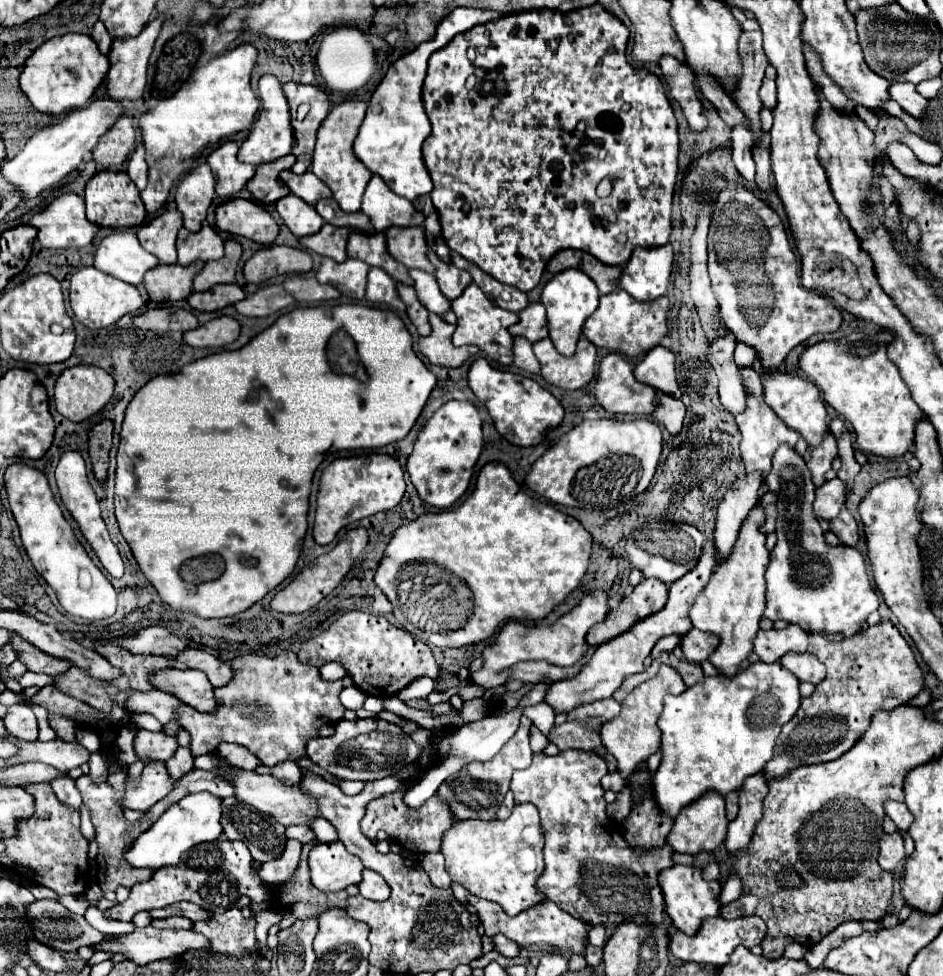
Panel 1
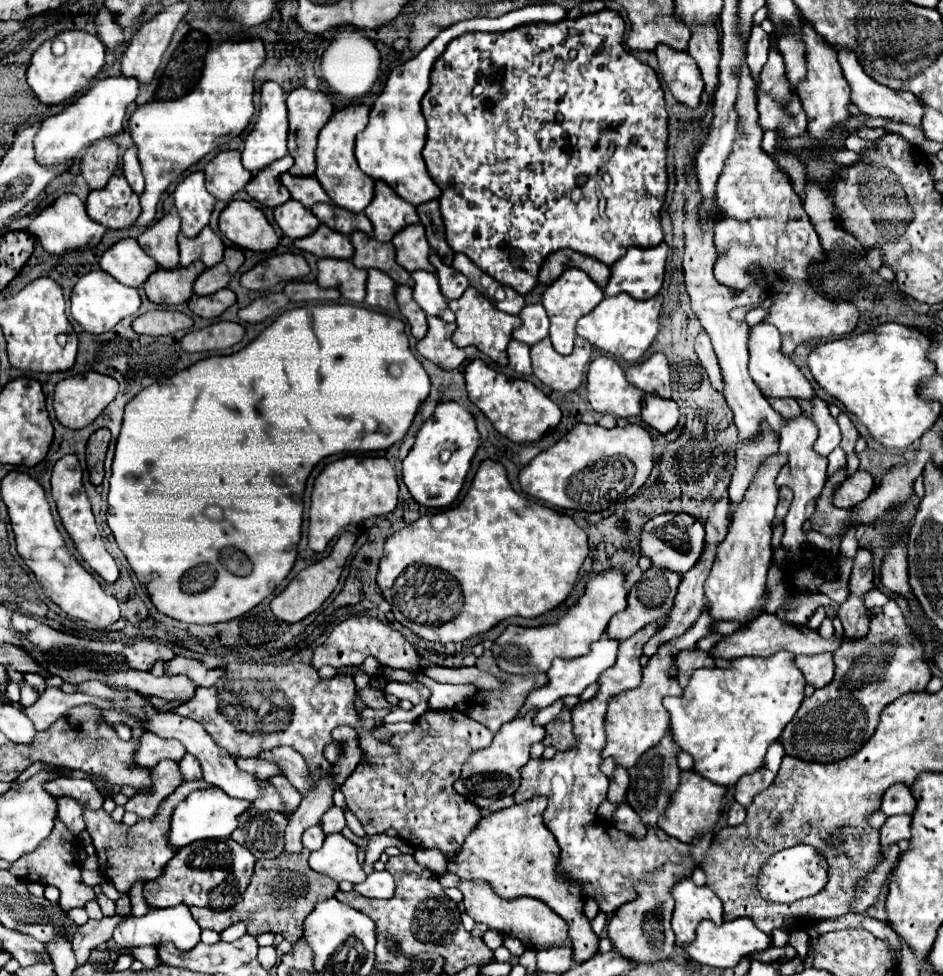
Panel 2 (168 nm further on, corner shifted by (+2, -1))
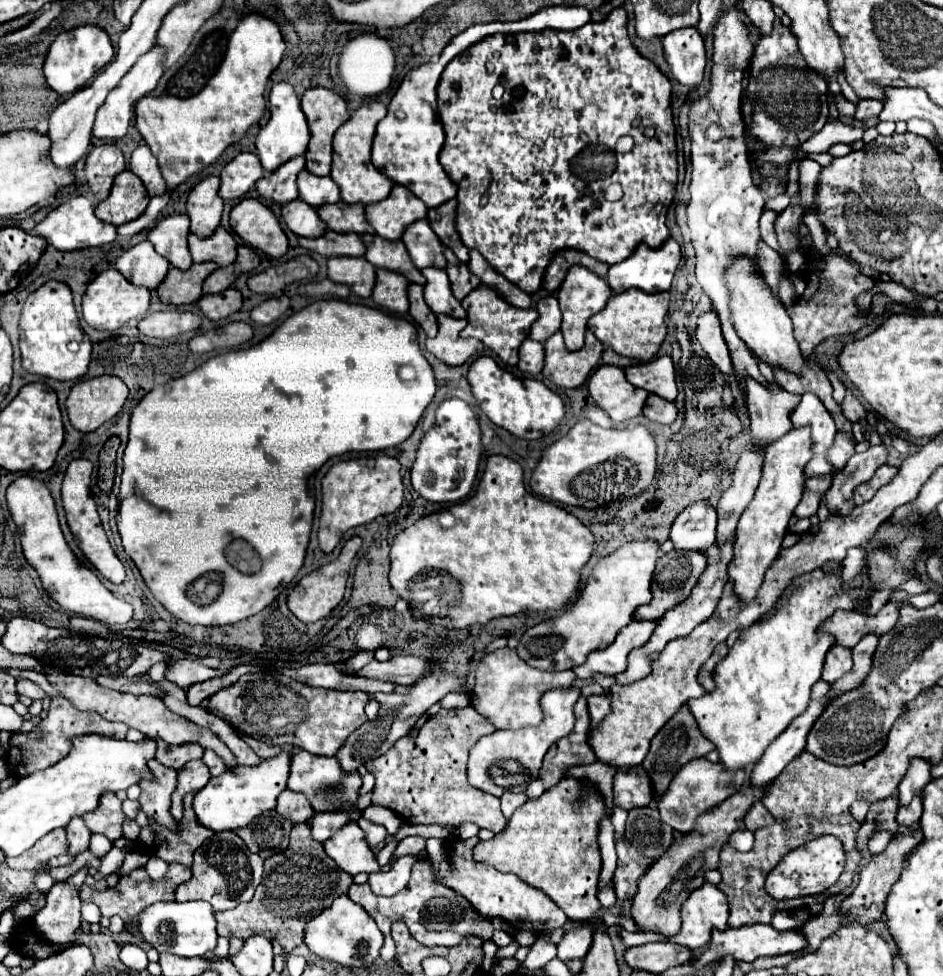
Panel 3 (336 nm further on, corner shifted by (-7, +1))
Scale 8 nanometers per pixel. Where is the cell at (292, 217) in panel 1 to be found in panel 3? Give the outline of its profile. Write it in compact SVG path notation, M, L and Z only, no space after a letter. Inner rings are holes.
M291 200L291 202L283 204L281 216L283 216L285 224L289 226L289 230L293 230L297 236L319 238L327 230L325 222L321 222L317 210L301 200Z

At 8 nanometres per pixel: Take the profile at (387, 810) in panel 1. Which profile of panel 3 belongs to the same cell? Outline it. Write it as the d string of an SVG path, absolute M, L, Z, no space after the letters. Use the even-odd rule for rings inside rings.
M465 706L457 710L439 710L423 724L421 734L417 738L405 736L397 740L389 752L365 764L365 768L377 780L373 790L373 804L397 812L409 824L449 824L453 828L459 828L465 822L475 822L479 828L487 828L499 834L499 830L505 830L507 826L507 818L499 808L499 798L495 798L493 794L485 794L467 782L467 756L471 746L477 744L481 736L493 732L495 728L489 724L489 720L481 718L481 714L473 710L473 706Z

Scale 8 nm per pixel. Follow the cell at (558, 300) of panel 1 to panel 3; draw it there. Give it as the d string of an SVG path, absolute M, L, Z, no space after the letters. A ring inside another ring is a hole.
M573 266L569 270L569 274L565 276L565 282L561 284L561 288L557 292L557 300L559 300L561 312L563 312L561 332L565 336L565 344L567 344L569 350L579 350L583 346L589 316L593 316L599 310L603 310L611 294L613 294L613 290L609 290L607 280L603 280L597 274L593 274L591 270L585 270L585 266Z

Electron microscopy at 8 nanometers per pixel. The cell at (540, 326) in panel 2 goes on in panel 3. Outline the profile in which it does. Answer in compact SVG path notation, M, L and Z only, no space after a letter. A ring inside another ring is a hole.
M547 296L541 298L537 302L537 310L539 310L539 318L535 320L535 324L531 326L531 334L529 338L537 340L537 342L545 342L549 336L553 336L559 326L561 326L561 310L559 310L559 302L555 296Z

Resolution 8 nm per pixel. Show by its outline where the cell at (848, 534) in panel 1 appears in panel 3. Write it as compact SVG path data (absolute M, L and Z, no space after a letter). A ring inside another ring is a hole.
M871 446L867 452L853 454L847 466L833 476L833 486L825 494L825 504L831 514L849 514L853 508L855 486L871 480L875 470L887 462L887 446Z

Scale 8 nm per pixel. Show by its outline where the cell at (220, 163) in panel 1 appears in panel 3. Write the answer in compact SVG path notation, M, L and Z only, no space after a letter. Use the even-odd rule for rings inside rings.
M251 152L237 154L221 172L219 194L223 200L241 198L263 176L265 176L265 170L261 170L261 162L257 154L251 154Z

